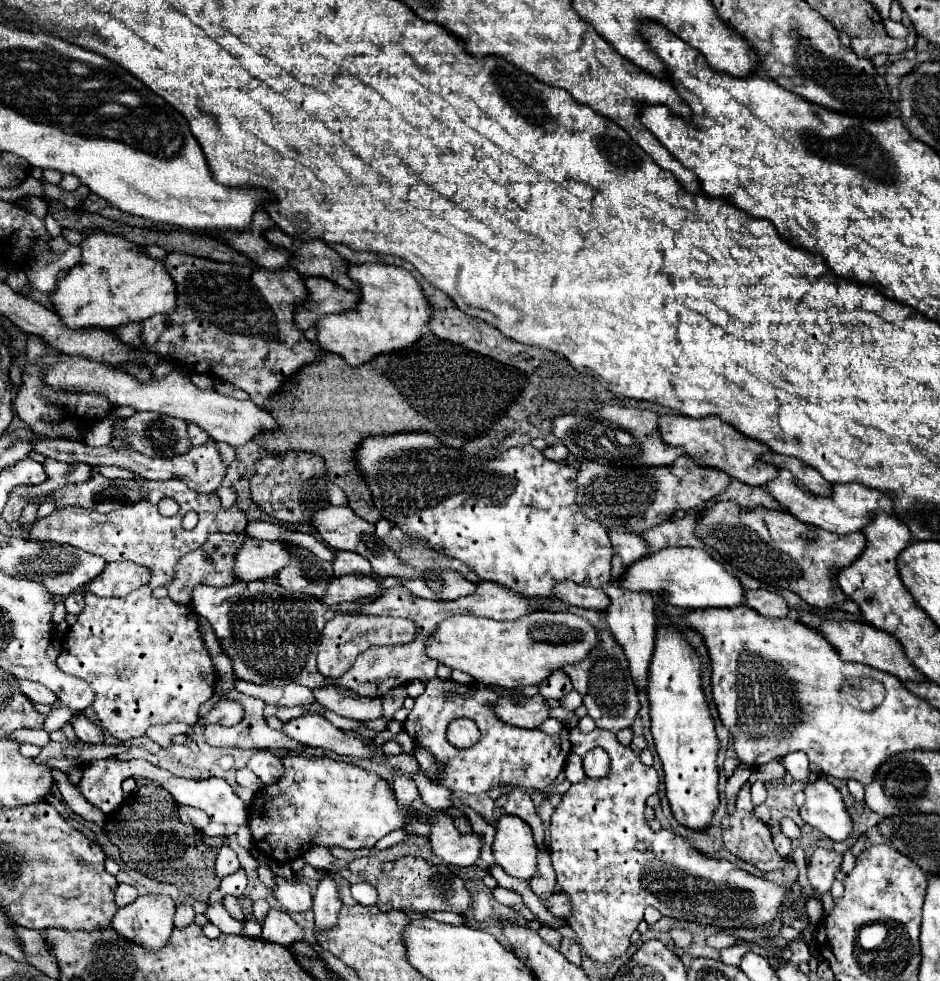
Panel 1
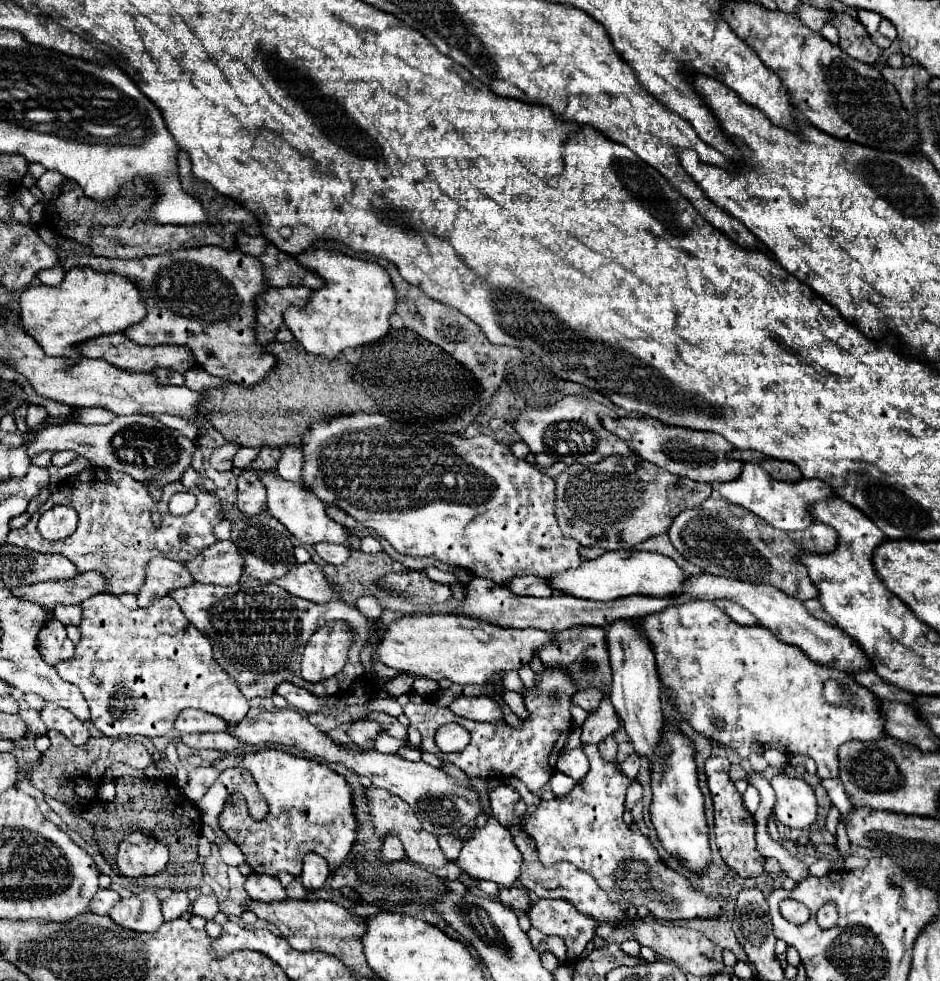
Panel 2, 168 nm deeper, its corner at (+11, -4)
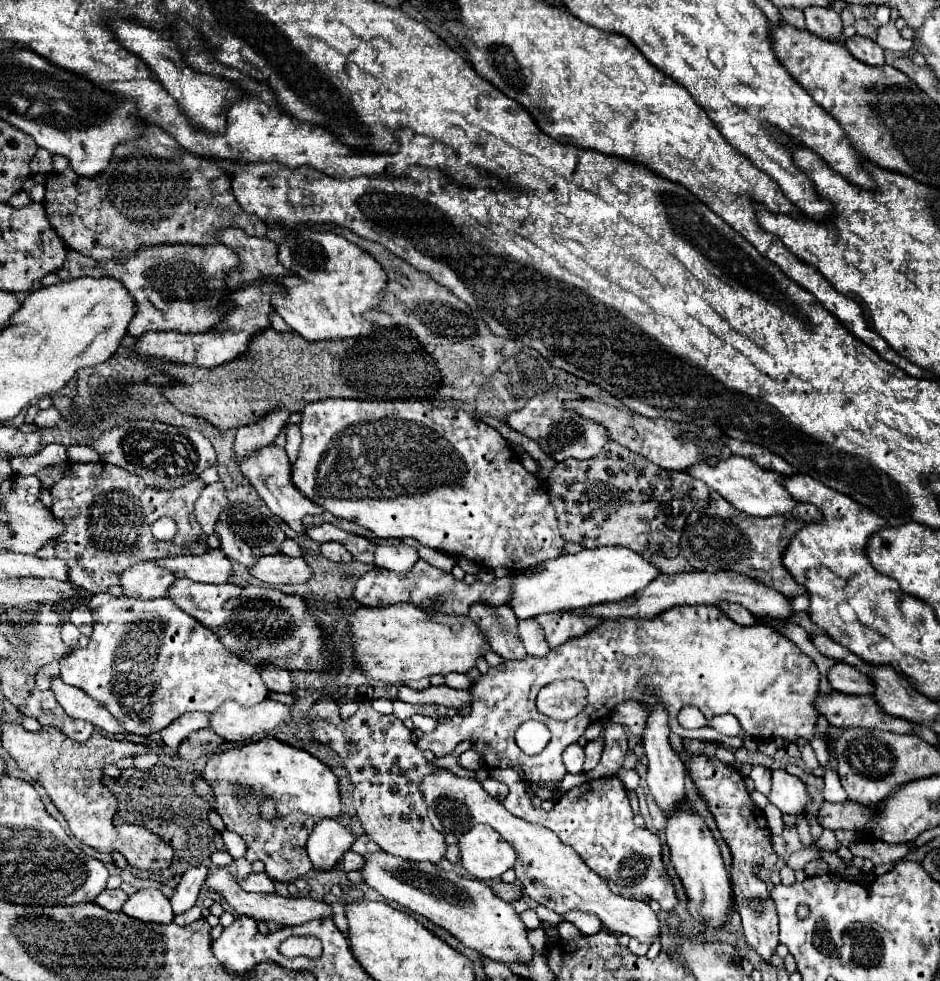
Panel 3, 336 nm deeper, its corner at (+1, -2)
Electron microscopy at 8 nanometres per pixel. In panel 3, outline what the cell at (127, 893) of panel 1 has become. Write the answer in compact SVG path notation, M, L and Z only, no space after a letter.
M103 890L97 896L95 904L99 904L105 910L121 910L125 900L127 900L127 894L123 890Z

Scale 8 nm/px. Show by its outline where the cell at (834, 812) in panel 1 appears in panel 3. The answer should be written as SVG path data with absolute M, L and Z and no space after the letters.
M773 770L771 772L771 792L767 794L767 800L775 804L783 814L803 814L809 794L805 784L797 778L787 774L785 770Z

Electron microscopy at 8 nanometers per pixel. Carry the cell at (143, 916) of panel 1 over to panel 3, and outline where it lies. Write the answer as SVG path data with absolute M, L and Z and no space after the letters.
M155 888L139 890L133 896L129 896L127 902L123 904L123 912L143 922L161 922L161 924L173 922L169 900Z

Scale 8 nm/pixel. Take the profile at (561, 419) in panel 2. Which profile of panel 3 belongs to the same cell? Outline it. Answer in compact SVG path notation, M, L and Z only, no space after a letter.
M553 390L535 394L521 410L507 414L507 424L513 430L535 440L541 446L541 450L553 456L557 462L563 462L567 458L587 460L609 442L607 436L603 436L603 428L599 428L599 424L591 424L591 420L583 420L579 414L563 410L561 398L557 398Z

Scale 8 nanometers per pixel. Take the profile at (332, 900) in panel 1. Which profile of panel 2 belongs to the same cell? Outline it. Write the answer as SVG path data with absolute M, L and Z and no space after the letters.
M307 854L305 860L303 860L303 872L301 872L301 880L303 880L303 886L309 890L309 892L315 892L319 890L327 878L329 878L331 870L327 866L327 862L317 856L317 854Z

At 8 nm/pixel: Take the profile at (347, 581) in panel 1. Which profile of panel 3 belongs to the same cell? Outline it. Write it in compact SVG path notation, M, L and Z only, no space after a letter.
M285 554L261 556L253 566L247 568L251 576L265 584L303 584L311 578L311 568L301 558L289 558Z

